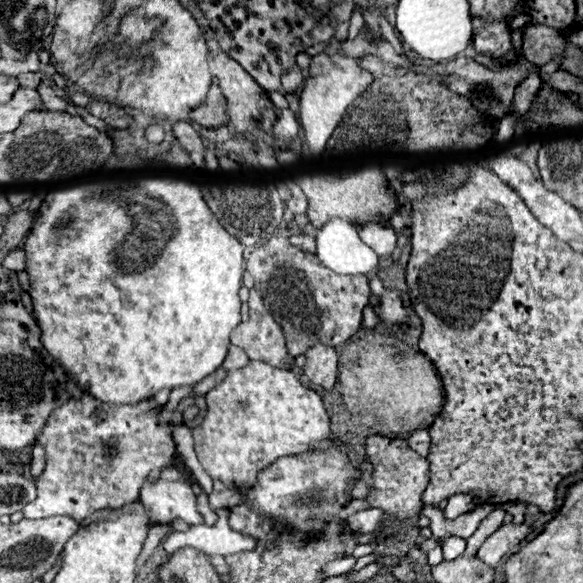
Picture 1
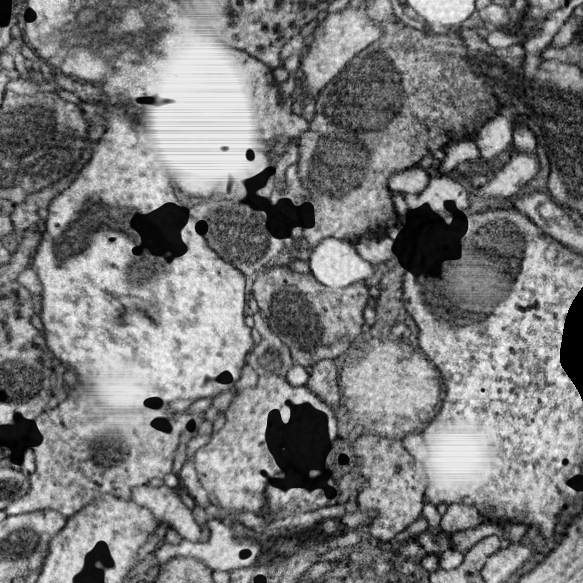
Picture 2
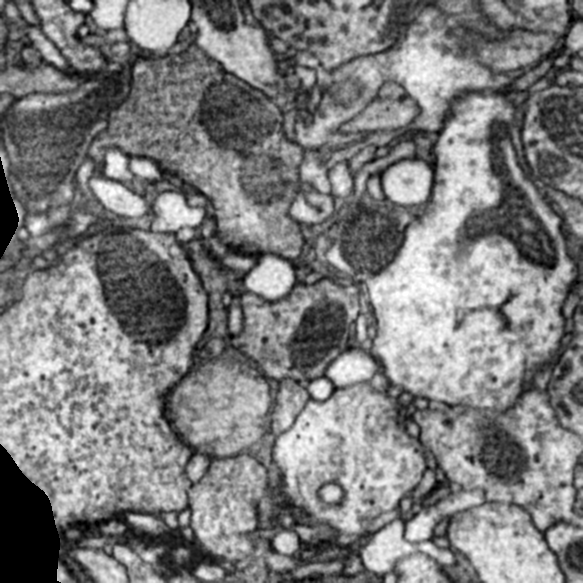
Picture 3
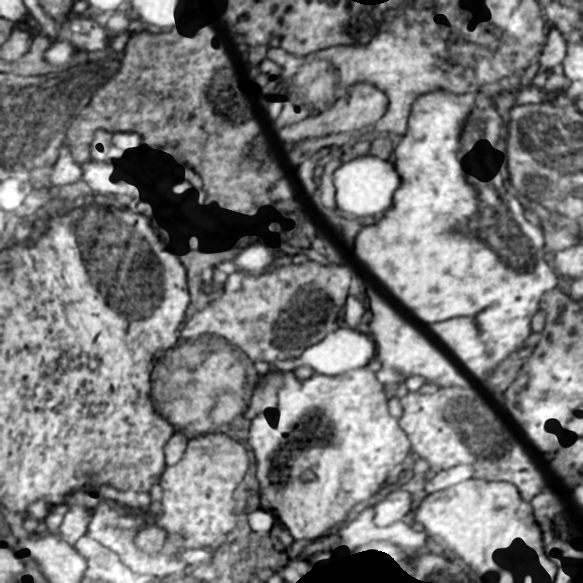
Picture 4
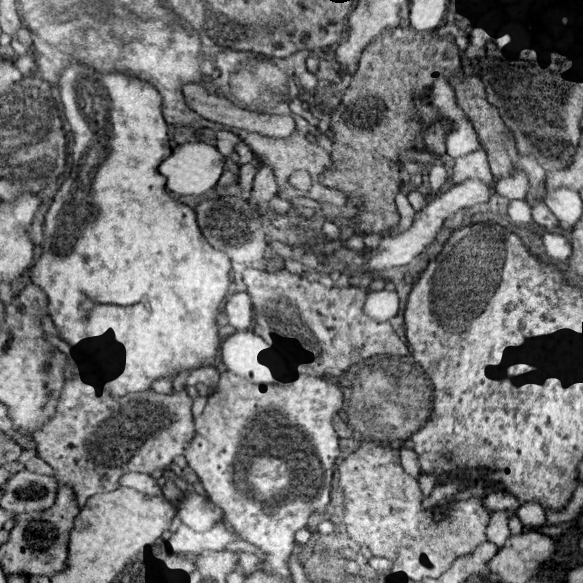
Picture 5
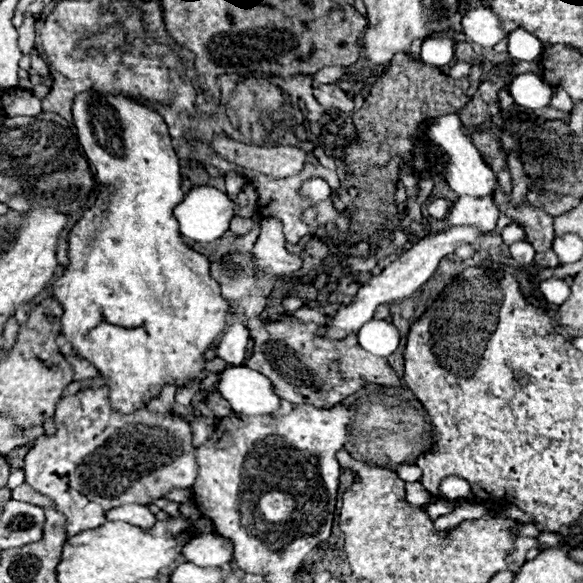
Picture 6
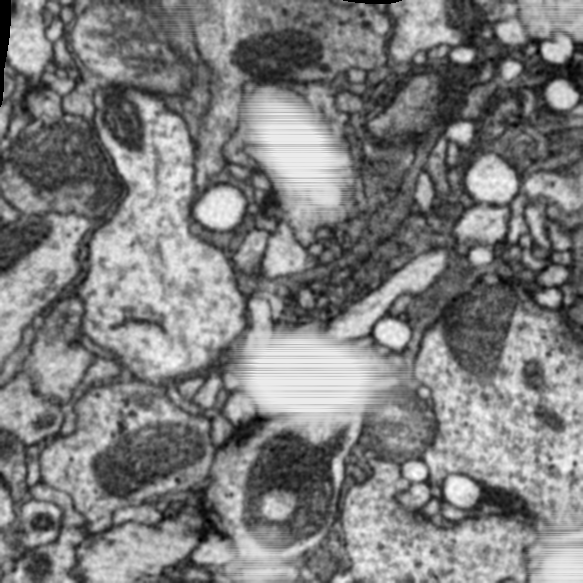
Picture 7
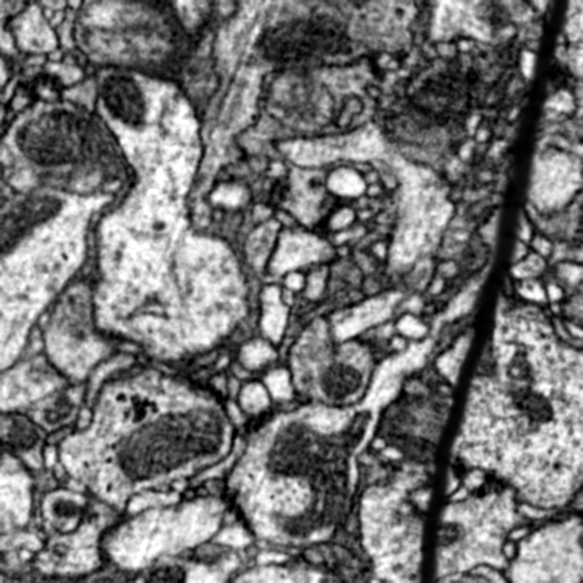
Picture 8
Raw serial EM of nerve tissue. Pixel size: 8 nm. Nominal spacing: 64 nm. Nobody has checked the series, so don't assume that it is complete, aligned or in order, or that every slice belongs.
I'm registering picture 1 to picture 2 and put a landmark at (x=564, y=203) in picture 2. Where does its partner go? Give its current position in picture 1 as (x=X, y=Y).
(x=548, y=181)

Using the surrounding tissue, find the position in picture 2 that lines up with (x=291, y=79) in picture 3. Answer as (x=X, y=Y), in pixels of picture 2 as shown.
(x=307, y=65)

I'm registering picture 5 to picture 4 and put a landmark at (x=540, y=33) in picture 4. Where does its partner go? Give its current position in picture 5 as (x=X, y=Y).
(x=21, y=3)

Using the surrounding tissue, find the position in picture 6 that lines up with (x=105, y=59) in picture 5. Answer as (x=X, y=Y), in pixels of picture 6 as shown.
(x=118, y=91)

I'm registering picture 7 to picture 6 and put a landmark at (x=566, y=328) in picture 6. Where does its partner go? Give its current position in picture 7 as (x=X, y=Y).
(x=582, y=324)

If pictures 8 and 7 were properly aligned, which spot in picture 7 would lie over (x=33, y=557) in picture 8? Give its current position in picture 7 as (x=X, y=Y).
(x=15, y=570)

